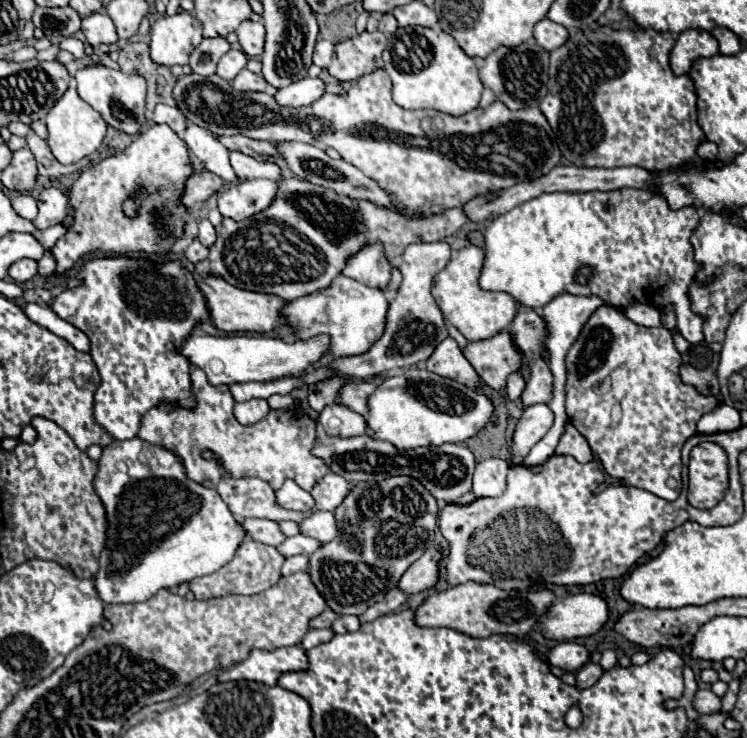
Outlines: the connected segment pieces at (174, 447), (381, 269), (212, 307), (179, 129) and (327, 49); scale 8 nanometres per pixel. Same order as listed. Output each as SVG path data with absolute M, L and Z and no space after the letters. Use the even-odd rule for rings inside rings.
M198 367L192 369L190 379L192 393L196 395L196 407L192 407L192 411L184 411L184 407L176 407L174 403L168 403L168 407L152 407L152 411L148 411L140 421L138 437L160 447L168 447L168 451L176 451L192 481L216 489L224 475L232 475L234 479L258 477L272 489L278 489L284 479L292 479L302 489L310 491L312 485L328 473L324 461L310 453L316 433L314 419L296 419L296 409L286 409L270 411L262 421L244 427L232 413L236 403L226 385L210 385L208 377ZM204 451L212 451L218 459L204 459Z
M366 243L346 259L342 275L368 287L384 287L392 275L392 263L384 255L382 243Z
M200 277L196 281L198 281L198 289L206 297L206 307L210 311L210 323L220 331L226 331L226 333L240 333L240 331L268 333L276 325L284 323L284 319L280 317L280 309L286 305L286 301L276 295L244 291L244 289L238 289L230 283L226 283L220 277Z
M156 105L152 121L156 121L156 123L166 123L166 125L172 127L172 131L176 131L178 135L182 135L182 133L186 131L186 127L188 127L186 117L184 117L176 107L168 107L168 105Z
M316 41L314 63L318 67L328 67L330 61L332 61L332 51L334 51L334 45L330 41Z

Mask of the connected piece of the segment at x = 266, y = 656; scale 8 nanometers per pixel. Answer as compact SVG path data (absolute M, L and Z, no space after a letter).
M280 647L276 651L252 649L248 659L224 669L218 675L218 681L258 681L264 685L276 685L278 677L286 671L306 669L306 653L300 647Z

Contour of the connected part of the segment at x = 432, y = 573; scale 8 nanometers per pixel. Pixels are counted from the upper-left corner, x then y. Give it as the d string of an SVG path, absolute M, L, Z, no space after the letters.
M430 547L418 561L414 561L406 573L400 577L398 589L406 595L414 595L420 591L426 591L436 585L438 581L438 561L440 561L440 549Z

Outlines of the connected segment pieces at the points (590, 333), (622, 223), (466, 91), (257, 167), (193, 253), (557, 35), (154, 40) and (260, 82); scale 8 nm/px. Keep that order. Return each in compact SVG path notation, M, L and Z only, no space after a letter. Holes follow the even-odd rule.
M604 305L600 307L590 319L588 323L584 325L580 337L576 339L576 343L570 347L568 355L566 355L566 371L568 371L568 379L566 379L566 413L570 417L570 423L586 437L594 457L602 463L604 471L614 477L614 479L620 479L622 483L626 485L632 485L632 487L640 487L640 489L646 489L662 499L668 499L668 501L674 501L678 497L678 493L674 489L670 489L666 485L666 479L668 477L674 477L680 481L680 469L682 469L682 461L680 461L680 449L684 445L684 441L696 433L696 423L700 421L700 417L708 411L712 411L714 407L718 407L718 399L714 395L700 395L694 387L688 387L686 383L682 383L680 379L680 353L676 351L674 343L672 343L672 335L668 329L664 327L642 327L642 325L636 325L632 323L622 311L616 311L614 307L610 305ZM620 405L620 425L618 427L612 427L612 409Z
M616 189L608 193L544 193L490 221L484 231L486 259L478 283L486 291L510 293L518 303L530 309L542 309L560 293L598 295L610 305L626 309L640 301L646 291L658 289L662 291L662 305L670 303L676 309L682 337L690 343L700 343L704 339L702 319L690 311L686 295L694 273L700 269L690 245L690 235L696 229L698 219L700 215L694 207L672 211L662 197L640 189Z
M428 29L428 33L430 35L424 33L424 37L430 43L430 55L426 55L426 59L422 61L422 69L398 69L394 65L394 59L390 57L392 49L384 51L384 69L394 83L394 101L404 109L434 109L446 115L466 115L474 111L480 103L482 83L478 79L478 69L472 57L468 57L448 33L436 29Z
M232 151L230 153L230 163L240 179L258 179L266 177L272 181L280 181L280 167L274 161L260 161L254 157L248 157L244 153Z
M192 241L190 245L188 245L188 249L186 249L186 259L188 261L192 261L192 263L200 263L200 261L204 261L208 257L208 249L200 243L200 241Z
M542 19L534 27L534 37L540 43L540 47L544 47L546 51L554 51L568 41L568 31L566 27L552 23L550 19Z
M178 11L172 17L158 17L150 31L152 61L164 67L188 65L190 53L200 45L202 39L200 21L190 13Z
M242 69L236 79L232 81L232 87L236 91L266 91L268 89L268 83L262 75L254 75L252 71L248 69Z

